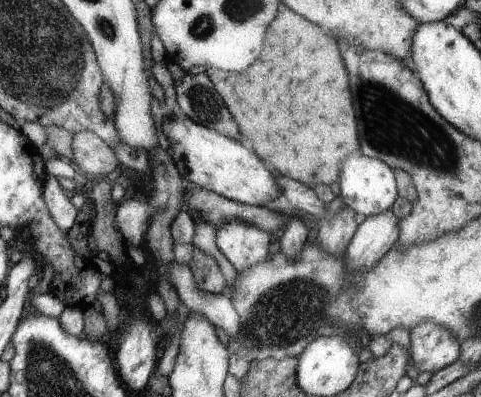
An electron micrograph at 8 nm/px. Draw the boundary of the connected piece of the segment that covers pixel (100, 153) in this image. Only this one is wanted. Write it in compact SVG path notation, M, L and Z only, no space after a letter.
M91 131L73 134L72 163L79 175L87 173L95 180L109 176L120 167L107 141Z

